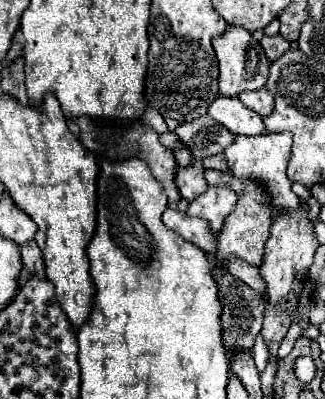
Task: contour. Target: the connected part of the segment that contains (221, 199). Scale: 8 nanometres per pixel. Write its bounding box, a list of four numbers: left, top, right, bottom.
[187,185,237,233]

